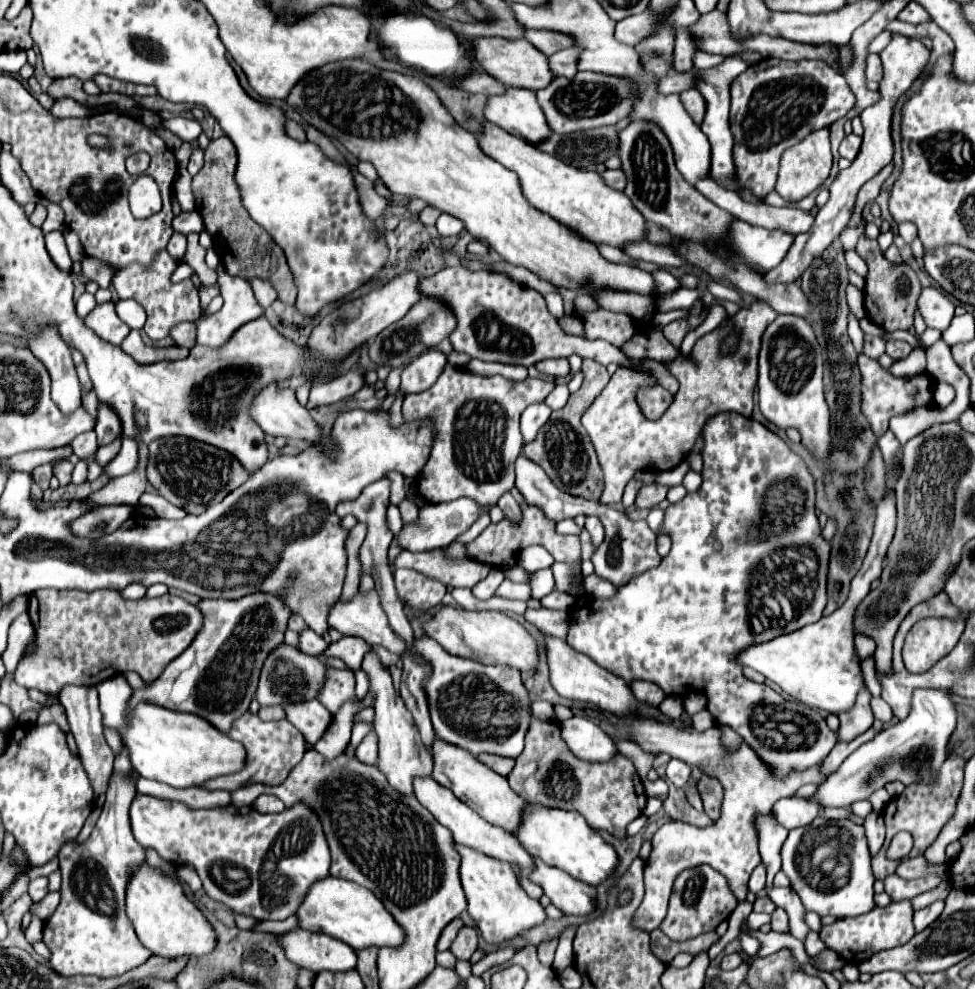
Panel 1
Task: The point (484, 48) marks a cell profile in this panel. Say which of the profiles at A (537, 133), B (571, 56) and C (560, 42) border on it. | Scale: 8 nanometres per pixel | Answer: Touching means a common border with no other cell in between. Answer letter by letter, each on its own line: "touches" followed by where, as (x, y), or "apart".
A: touches (521, 87)
B: touches (549, 67)
C: touches (534, 46)

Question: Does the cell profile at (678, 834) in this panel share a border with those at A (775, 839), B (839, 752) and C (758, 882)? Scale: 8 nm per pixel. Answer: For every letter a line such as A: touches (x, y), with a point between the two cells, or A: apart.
A: touches (759, 818)
B: touches (823, 769)
C: touches (750, 876)

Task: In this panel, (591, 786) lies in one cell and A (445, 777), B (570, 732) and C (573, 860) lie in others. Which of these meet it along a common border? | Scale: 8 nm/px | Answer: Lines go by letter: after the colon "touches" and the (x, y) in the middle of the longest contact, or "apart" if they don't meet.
A: touches (514, 792)
B: touches (574, 754)
C: touches (566, 809)

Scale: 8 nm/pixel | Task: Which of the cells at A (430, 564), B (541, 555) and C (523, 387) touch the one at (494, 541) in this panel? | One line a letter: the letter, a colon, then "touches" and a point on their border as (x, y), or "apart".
A: touches (479, 562)
B: touches (541, 546)
C: touches (479, 534)

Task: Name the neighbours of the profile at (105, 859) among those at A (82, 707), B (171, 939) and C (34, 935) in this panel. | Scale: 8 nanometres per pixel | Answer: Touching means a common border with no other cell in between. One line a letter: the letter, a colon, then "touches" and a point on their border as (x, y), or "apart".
A: touches (108, 781)
B: touches (127, 915)
C: touches (42, 932)

